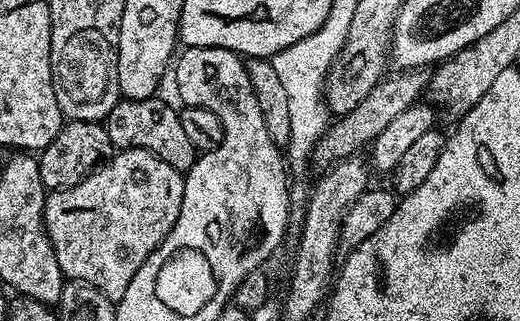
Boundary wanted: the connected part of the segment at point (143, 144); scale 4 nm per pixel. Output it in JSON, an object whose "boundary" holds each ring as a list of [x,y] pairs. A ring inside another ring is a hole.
{"boundary":[[[153,96],[146,100],[130,100],[125,98],[117,102],[115,108],[107,116],[106,125],[110,140],[117,151],[142,148],[146,152],[154,152],[154,156],[158,156],[158,160],[166,160],[166,164],[170,164],[170,168],[181,172],[188,171],[195,164],[198,157],[194,144],[190,144],[190,139],[186,137],[186,132],[182,128],[180,110],[177,107],[167,106],[160,99],[160,96]]]}

